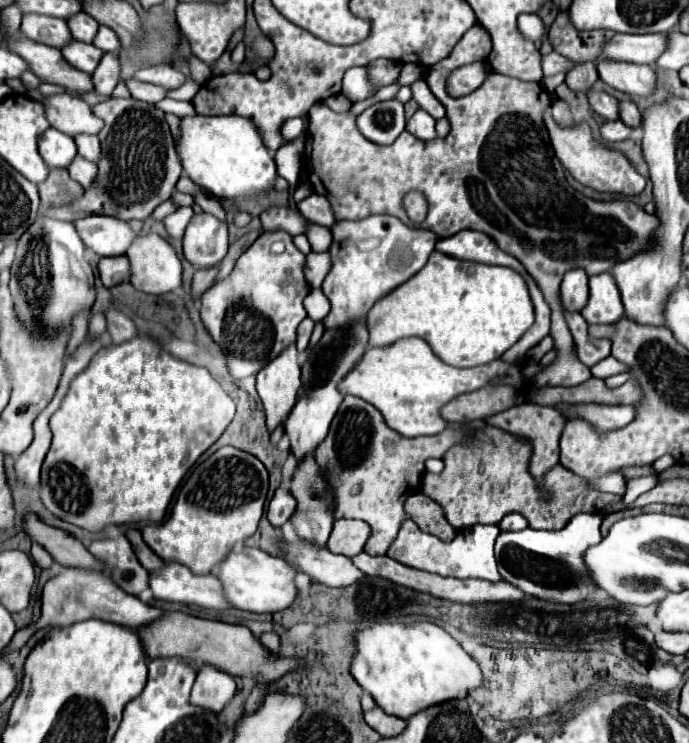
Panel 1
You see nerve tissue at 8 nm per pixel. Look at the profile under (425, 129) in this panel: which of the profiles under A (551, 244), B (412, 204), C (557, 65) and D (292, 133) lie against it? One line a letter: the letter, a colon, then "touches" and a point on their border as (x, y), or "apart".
A: touches (417, 136)
B: apart
C: apart
D: apart

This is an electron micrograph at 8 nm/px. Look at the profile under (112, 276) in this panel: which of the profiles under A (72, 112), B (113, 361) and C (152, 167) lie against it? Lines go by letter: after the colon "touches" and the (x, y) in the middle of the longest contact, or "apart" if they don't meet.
A: apart
B: apart
C: apart

